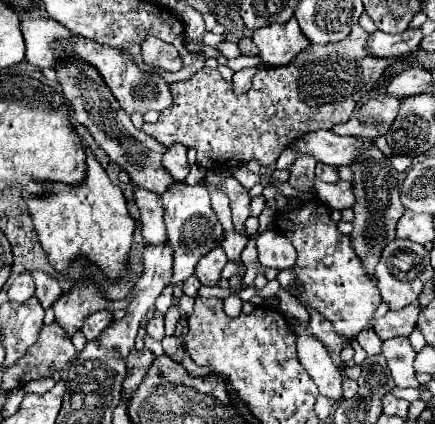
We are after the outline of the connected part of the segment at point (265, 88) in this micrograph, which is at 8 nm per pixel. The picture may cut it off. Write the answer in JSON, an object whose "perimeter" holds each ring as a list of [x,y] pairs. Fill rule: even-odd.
{"perimeter":[[[356,23],[350,35],[344,37],[342,41],[336,41],[332,45],[310,43],[302,53],[298,53],[294,61],[290,61],[290,65],[268,67],[258,71],[252,77],[250,91],[240,95],[234,93],[234,85],[230,81],[222,79],[218,69],[202,67],[190,79],[170,85],[174,103],[160,113],[160,119],[156,123],[144,123],[142,131],[154,137],[162,145],[184,143],[186,147],[194,147],[196,163],[204,169],[216,169],[216,167],[220,169],[224,165],[244,165],[252,159],[256,159],[262,167],[274,165],[278,153],[282,153],[282,149],[292,139],[302,137],[308,131],[330,129],[336,123],[348,121],[362,95],[368,93],[372,87],[376,87],[378,81],[384,77],[384,69],[396,61],[396,59],[370,57],[364,49],[366,35],[368,33]]]}

